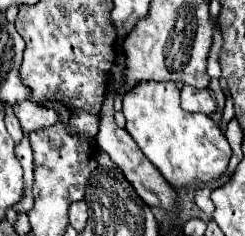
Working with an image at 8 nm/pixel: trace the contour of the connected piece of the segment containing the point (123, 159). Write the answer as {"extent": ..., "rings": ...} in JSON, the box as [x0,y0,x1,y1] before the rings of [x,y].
{"extent":[97,91,175,210],"rings":[[[107,91],[103,100],[103,108],[99,114],[99,134],[97,134],[97,146],[109,154],[109,158],[123,168],[123,176],[127,176],[127,182],[135,188],[139,198],[147,202],[147,206],[161,206],[165,210],[173,210],[175,206],[175,190],[167,184],[167,180],[159,174],[159,170],[145,158],[145,154],[139,150],[137,142],[129,136],[127,130],[119,128],[114,120],[115,91]]]}

